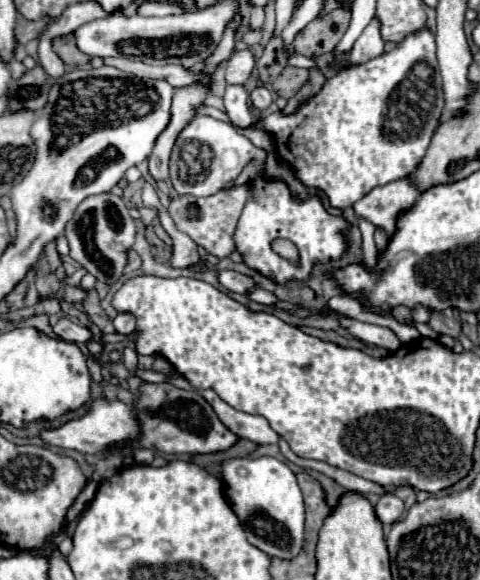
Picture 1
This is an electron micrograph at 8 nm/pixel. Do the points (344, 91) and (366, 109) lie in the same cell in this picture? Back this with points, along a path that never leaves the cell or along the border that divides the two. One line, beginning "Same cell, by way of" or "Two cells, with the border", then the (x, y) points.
Same cell, by way of (364, 101)

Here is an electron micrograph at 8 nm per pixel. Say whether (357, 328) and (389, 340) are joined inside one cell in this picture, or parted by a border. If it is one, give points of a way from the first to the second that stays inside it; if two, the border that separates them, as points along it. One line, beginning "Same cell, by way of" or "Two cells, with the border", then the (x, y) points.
Same cell, by way of (377, 331)

